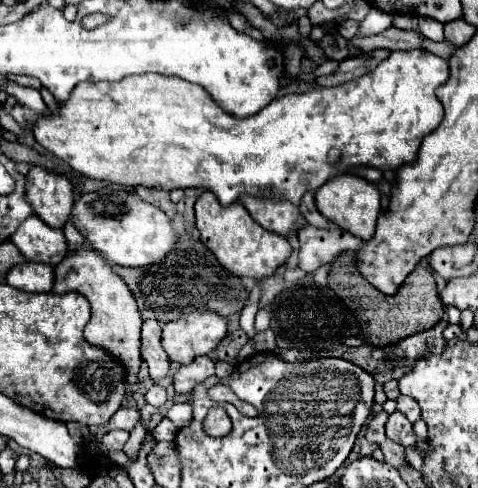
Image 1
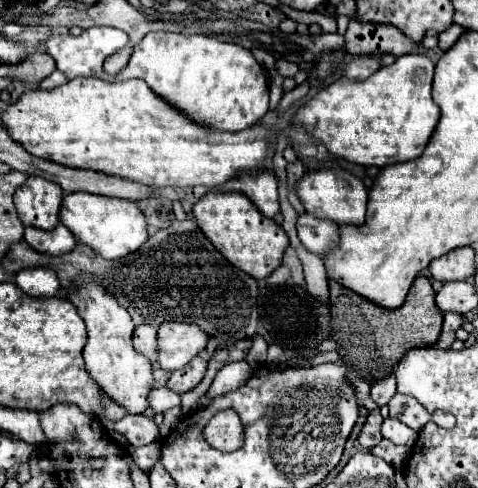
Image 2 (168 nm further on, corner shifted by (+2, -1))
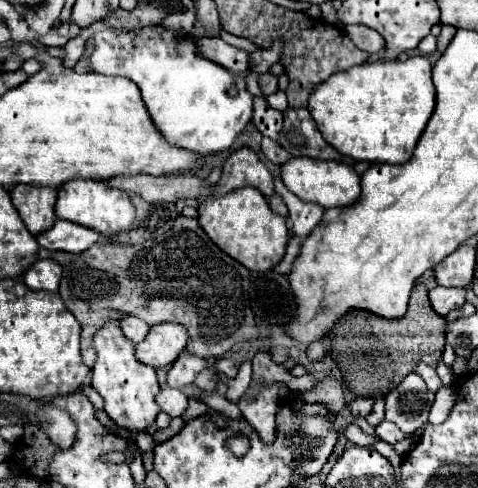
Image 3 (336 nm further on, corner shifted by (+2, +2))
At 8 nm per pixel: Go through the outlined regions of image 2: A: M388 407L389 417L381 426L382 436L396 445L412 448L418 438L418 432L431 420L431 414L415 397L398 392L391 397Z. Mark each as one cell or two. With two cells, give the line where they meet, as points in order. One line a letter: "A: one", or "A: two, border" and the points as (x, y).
A: two, border (389, 416), (398, 418), (417, 432)

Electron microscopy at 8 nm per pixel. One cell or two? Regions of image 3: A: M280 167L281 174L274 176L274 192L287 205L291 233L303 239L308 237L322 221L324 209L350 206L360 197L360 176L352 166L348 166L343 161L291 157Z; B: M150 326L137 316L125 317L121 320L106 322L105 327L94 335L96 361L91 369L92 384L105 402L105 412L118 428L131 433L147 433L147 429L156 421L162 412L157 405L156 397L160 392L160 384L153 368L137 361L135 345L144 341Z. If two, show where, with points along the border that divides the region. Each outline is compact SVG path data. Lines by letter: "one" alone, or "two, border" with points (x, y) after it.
A: two, border (280, 175), (281, 181), (292, 193), (304, 201), (316, 202), (324, 208)
B: two, border (119, 321), (120, 331), (135, 344)

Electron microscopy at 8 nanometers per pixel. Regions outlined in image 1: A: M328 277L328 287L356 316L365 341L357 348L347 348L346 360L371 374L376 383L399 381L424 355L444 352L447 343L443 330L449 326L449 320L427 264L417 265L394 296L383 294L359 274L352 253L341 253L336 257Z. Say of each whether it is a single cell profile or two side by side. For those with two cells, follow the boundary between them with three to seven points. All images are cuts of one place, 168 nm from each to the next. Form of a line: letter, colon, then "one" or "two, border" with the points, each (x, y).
A: two, border (445, 315), (434, 326), (409, 335), (393, 344), (375, 347), (367, 342), (365, 343)

